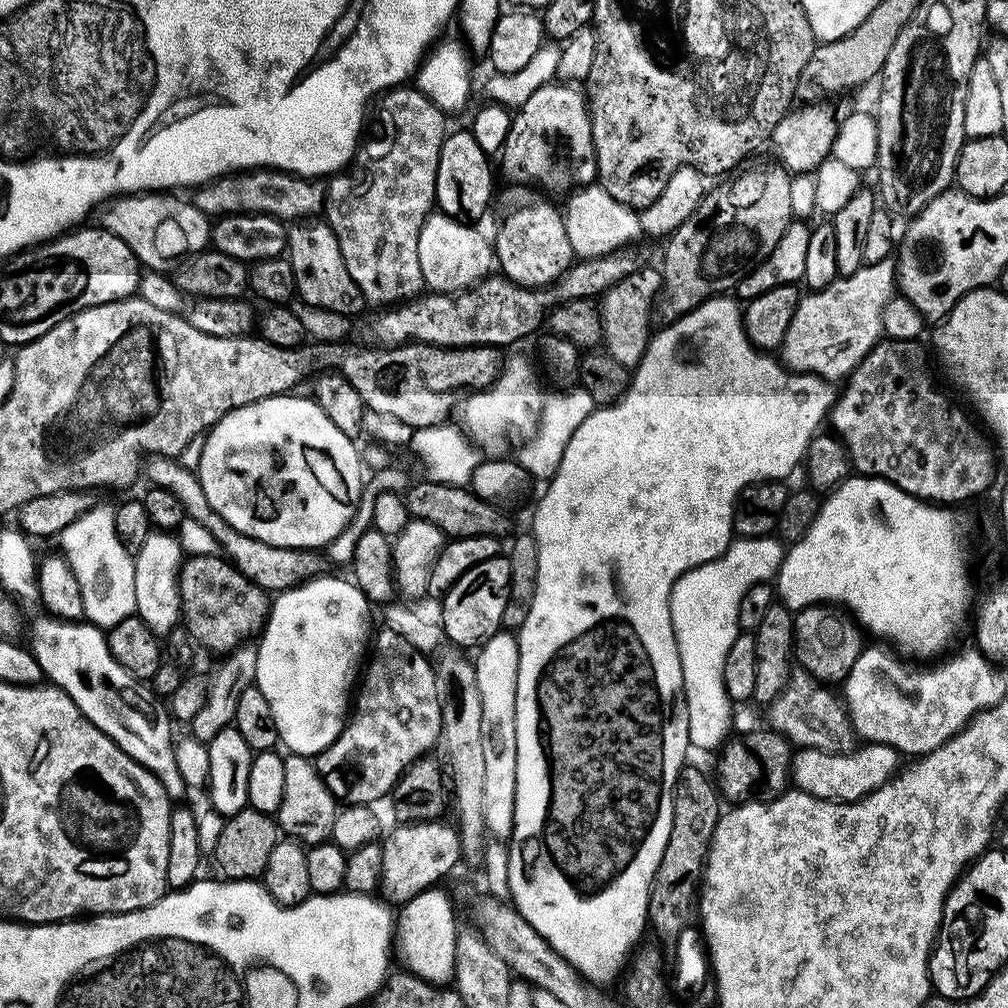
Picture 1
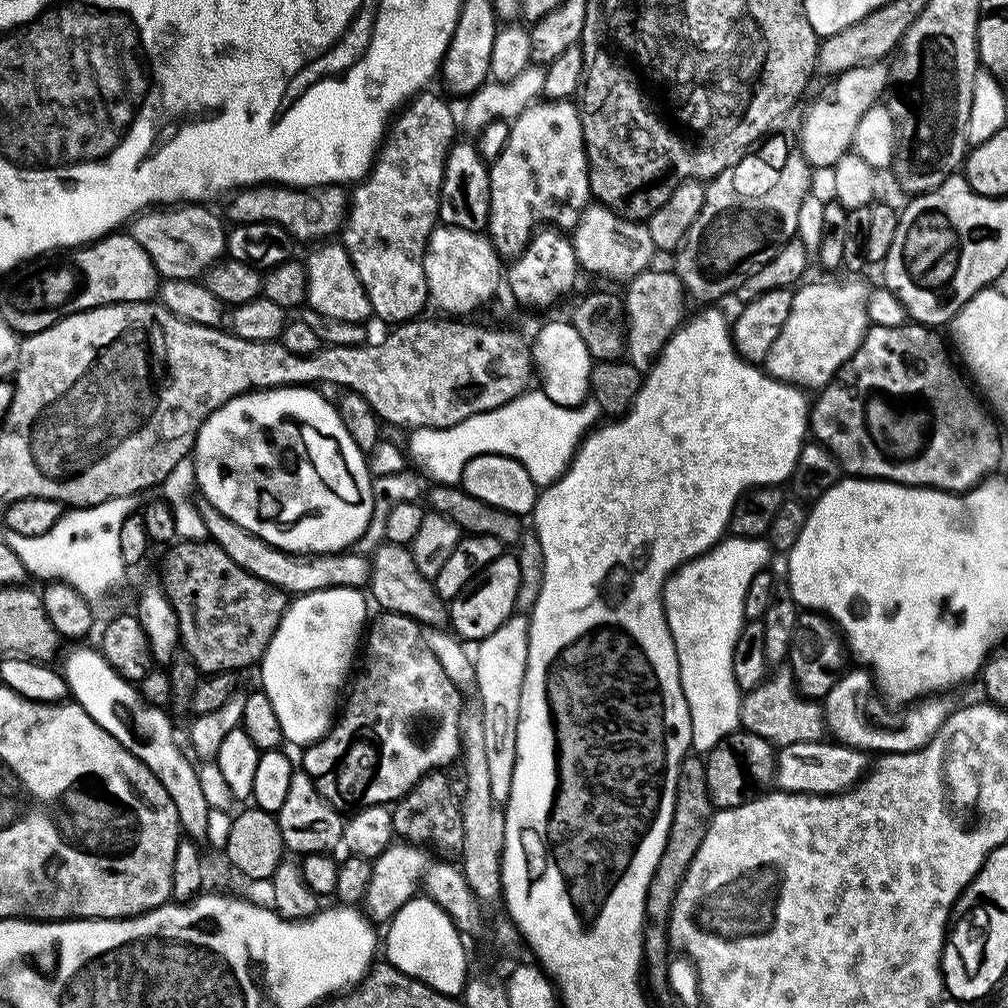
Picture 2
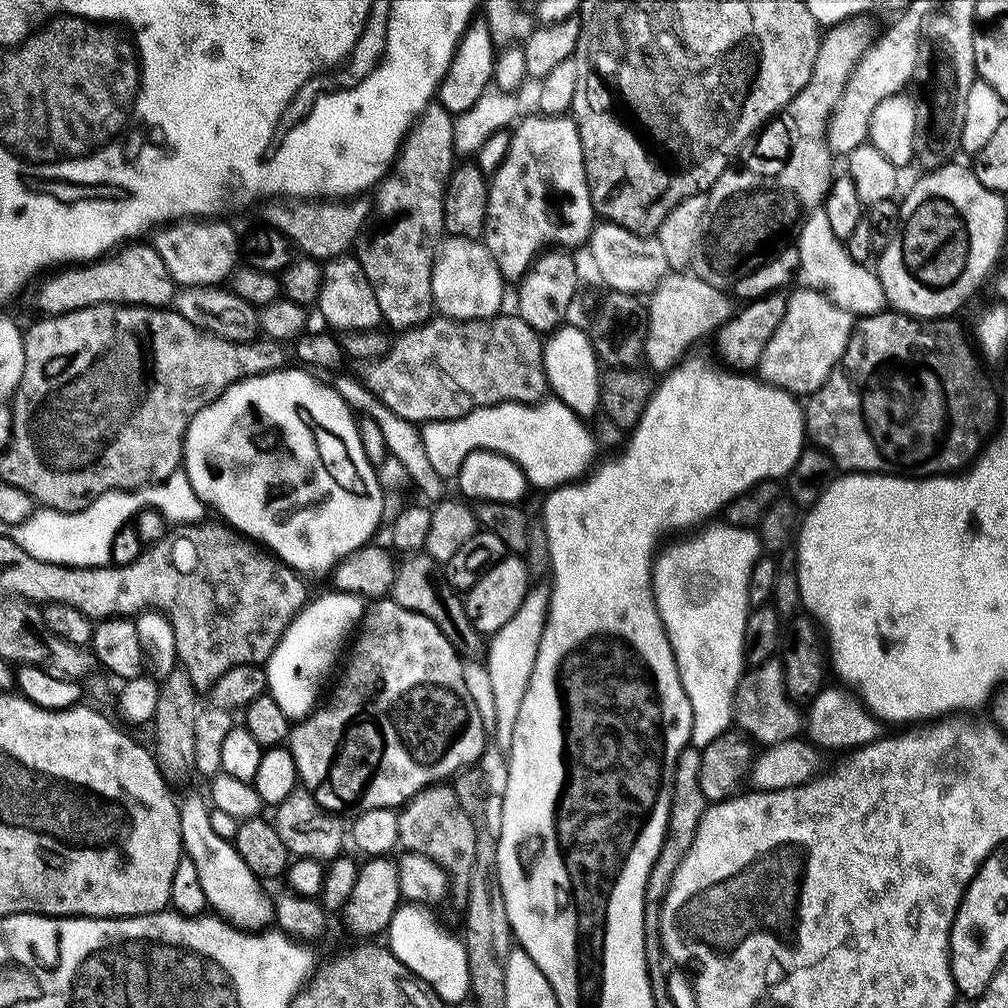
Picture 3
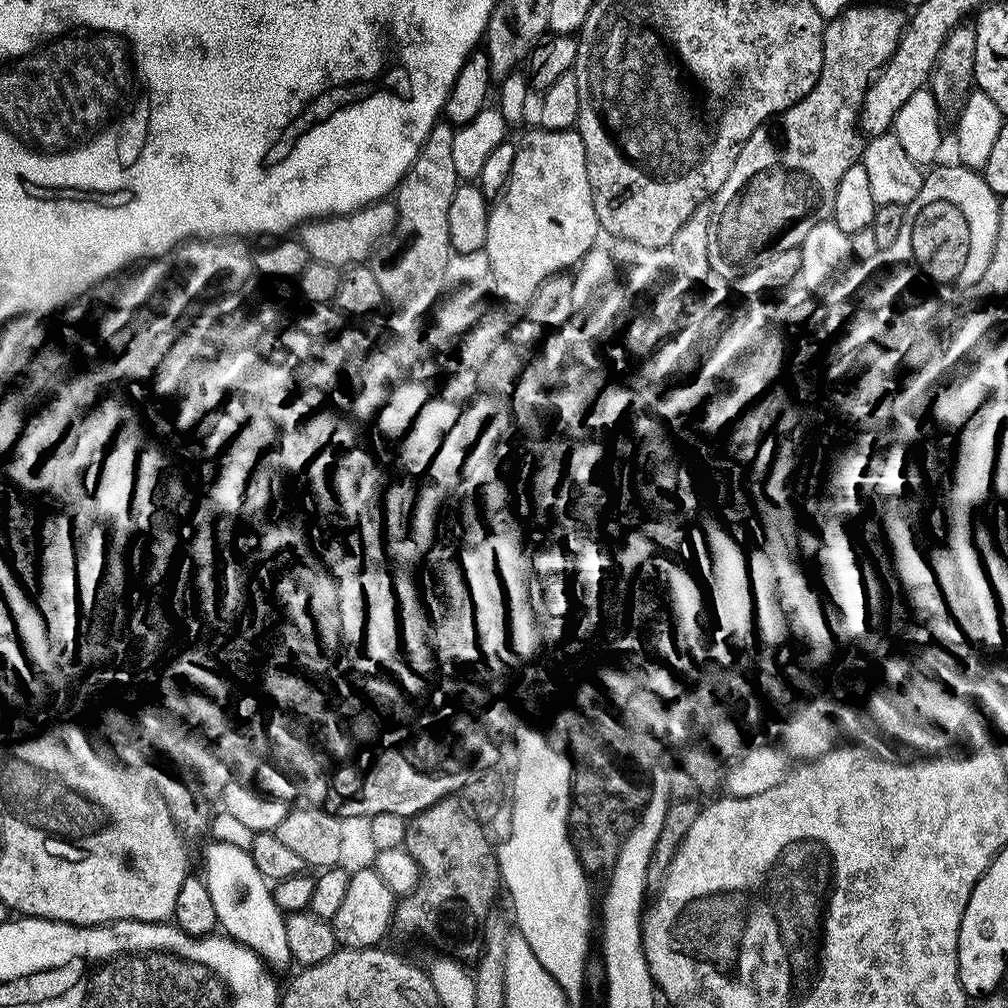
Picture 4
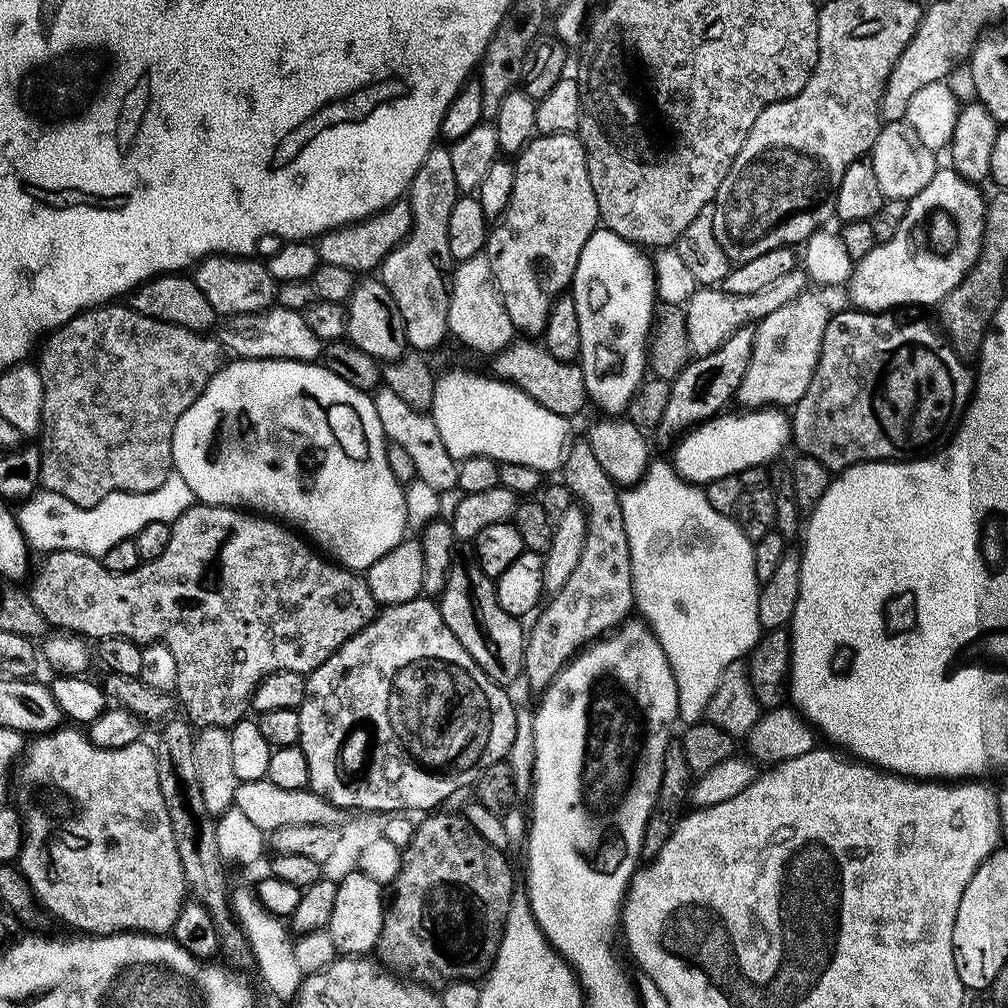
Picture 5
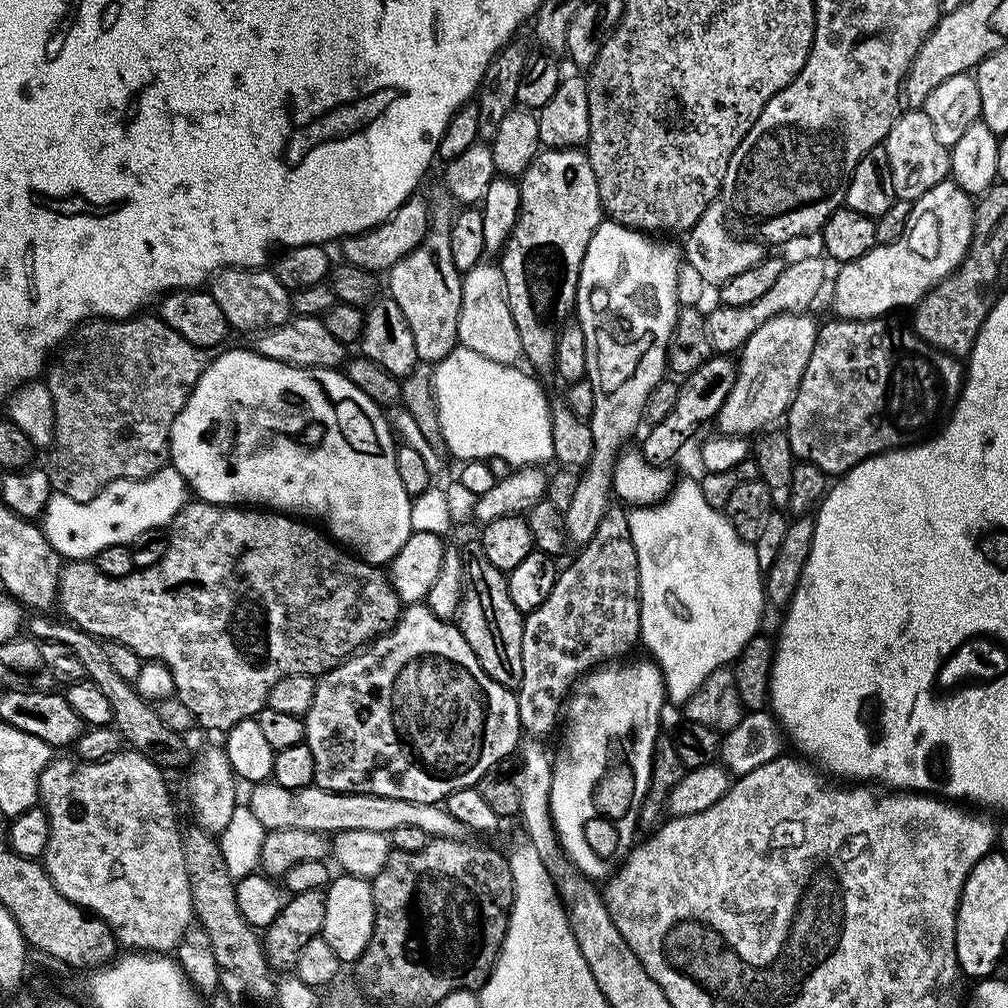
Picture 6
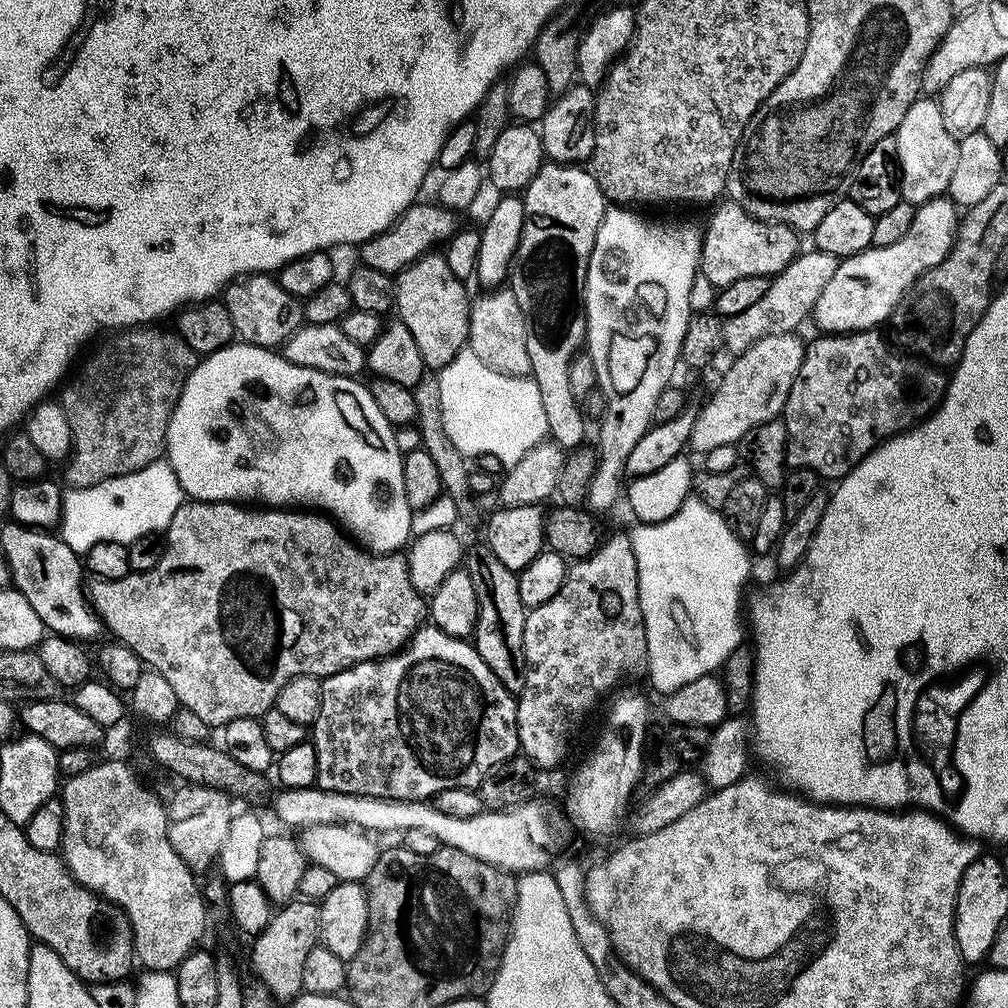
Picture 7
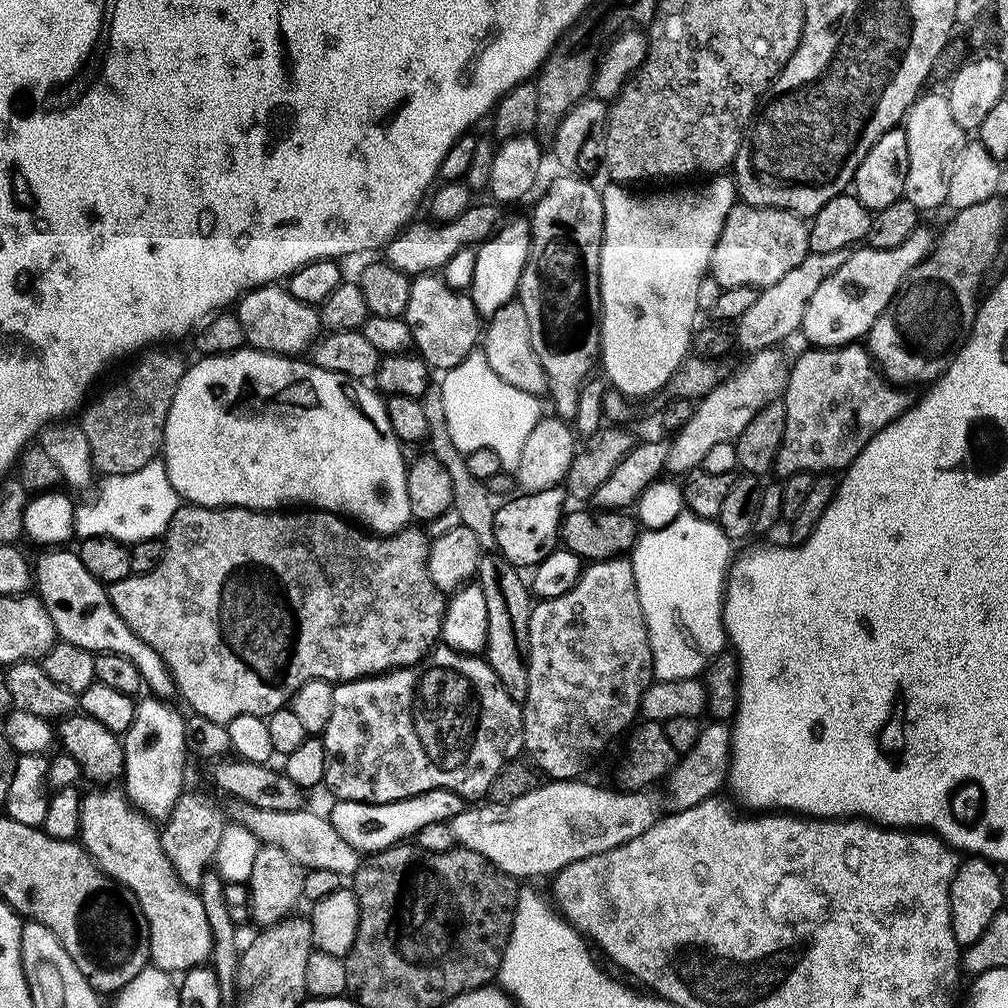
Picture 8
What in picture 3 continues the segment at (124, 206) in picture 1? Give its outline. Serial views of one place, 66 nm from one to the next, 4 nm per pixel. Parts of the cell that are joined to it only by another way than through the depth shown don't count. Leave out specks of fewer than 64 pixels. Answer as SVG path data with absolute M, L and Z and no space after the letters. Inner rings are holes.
M224 218L178 220L161 227L151 237L152 247L158 250L162 262L166 262L166 270L170 270L170 278L181 289L220 286L235 273L242 256L242 240L226 221Z

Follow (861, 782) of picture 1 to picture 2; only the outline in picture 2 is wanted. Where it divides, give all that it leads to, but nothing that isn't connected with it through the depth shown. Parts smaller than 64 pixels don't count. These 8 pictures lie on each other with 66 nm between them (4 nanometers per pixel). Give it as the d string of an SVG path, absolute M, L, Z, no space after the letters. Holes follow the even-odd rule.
M827 739L814 742L794 742L783 745L776 754L775 787L782 792L801 792L807 796L835 796L837 792L846 792L864 777L870 767L869 753L851 748L839 742L829 742Z

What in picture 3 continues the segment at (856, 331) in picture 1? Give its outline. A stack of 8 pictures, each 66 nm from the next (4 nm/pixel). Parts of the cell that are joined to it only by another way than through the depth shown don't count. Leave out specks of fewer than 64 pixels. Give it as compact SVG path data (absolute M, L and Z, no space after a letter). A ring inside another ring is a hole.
M805 286L801 287L800 290L788 296L786 314L783 315L782 322L779 323L770 342L766 344L766 349L763 350L758 369L759 377L765 383L782 388L798 398L805 398L804 396L820 388L822 390L831 379L833 369L839 365L853 331L854 317L852 314L834 305L822 293Z

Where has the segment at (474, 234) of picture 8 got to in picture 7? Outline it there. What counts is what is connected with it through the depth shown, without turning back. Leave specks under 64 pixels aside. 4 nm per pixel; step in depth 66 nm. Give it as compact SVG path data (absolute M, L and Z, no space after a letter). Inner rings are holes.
M436 202L433 204L414 203L387 230L359 245L359 263L365 268L382 270L389 274L401 272L403 268L411 266L419 256L425 256L437 246L443 245L455 234L458 227L456 216L455 211Z

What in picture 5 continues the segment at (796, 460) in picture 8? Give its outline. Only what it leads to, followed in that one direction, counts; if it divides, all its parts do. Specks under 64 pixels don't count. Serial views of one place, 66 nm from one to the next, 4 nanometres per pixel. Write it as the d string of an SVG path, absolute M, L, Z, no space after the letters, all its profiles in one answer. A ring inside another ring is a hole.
M892 310L847 311L833 311L829 315L813 377L805 394L790 412L791 443L797 444L803 455L818 458L818 462L822 462L822 466L829 468L833 474L855 464L863 464L865 460L908 458L921 450L931 449L928 448L931 444L945 439L954 417L963 416L974 391L973 369L964 368L965 361L956 349L926 321L899 320L896 317L899 315Z

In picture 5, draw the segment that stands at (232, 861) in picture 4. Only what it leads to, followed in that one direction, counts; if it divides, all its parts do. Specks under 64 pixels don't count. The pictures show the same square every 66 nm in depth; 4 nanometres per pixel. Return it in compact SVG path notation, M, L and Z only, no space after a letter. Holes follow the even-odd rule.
M233 887L230 892L230 903L232 915L248 940L248 947L252 950L255 963L257 965L260 963L260 968L264 971L264 984L269 988L268 992L272 994L281 992L282 995L288 996L287 998L295 997L297 990L300 989L302 973L298 970L298 962L294 962L292 949L294 942L285 921L279 916L271 916L260 905L260 899L251 887Z

